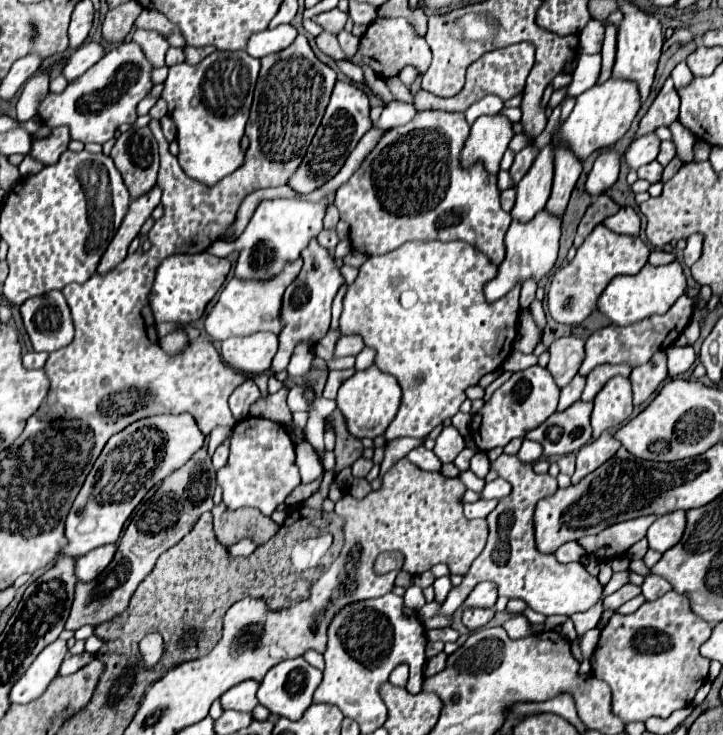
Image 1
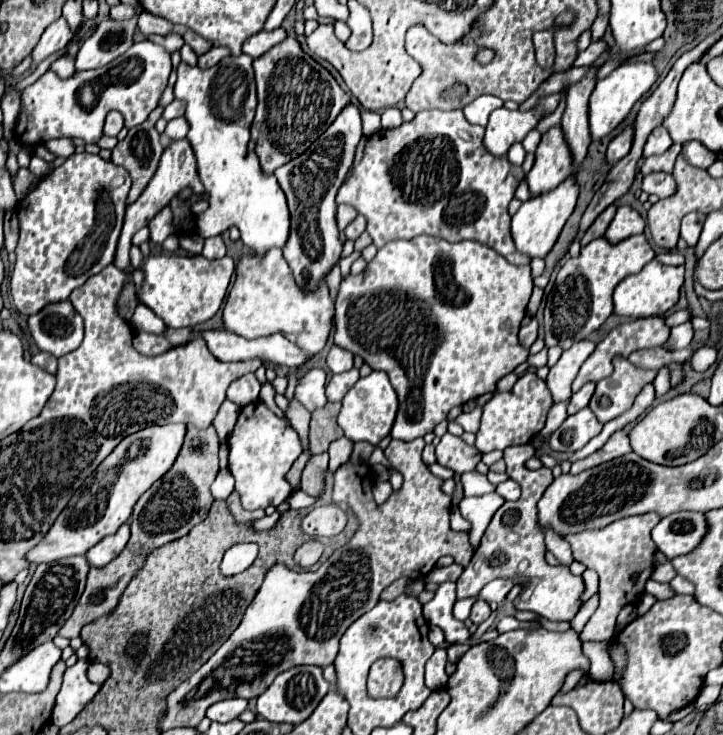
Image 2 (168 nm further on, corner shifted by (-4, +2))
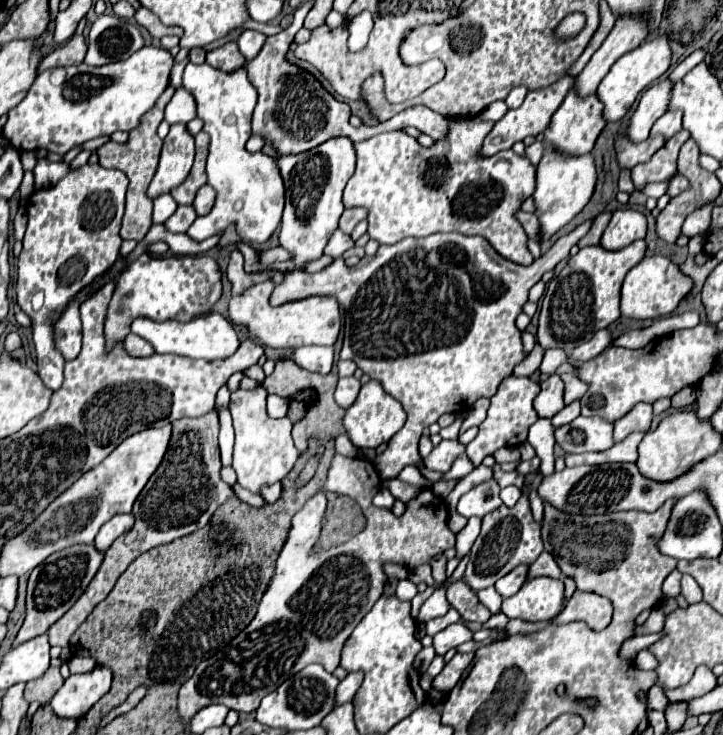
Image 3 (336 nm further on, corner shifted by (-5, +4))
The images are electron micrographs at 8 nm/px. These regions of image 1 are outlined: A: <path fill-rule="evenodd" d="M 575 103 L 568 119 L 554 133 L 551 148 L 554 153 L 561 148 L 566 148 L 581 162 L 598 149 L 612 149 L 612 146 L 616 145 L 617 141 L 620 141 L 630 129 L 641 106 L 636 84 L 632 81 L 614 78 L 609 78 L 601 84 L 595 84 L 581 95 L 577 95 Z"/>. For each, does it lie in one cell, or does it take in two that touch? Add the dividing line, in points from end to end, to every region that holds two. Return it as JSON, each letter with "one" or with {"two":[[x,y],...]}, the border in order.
{"A":"one"}

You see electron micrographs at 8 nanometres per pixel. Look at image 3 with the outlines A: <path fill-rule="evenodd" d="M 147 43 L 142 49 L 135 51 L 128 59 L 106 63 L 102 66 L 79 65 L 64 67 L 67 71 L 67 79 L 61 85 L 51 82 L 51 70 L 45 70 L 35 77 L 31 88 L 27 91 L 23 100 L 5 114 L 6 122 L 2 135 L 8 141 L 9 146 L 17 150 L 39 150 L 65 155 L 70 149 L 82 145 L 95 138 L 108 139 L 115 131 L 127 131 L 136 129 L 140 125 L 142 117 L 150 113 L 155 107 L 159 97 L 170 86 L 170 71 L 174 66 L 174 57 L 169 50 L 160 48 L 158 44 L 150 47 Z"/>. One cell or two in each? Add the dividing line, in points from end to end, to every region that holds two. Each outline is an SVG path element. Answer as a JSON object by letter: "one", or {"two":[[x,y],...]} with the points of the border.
{"A":"one"}

